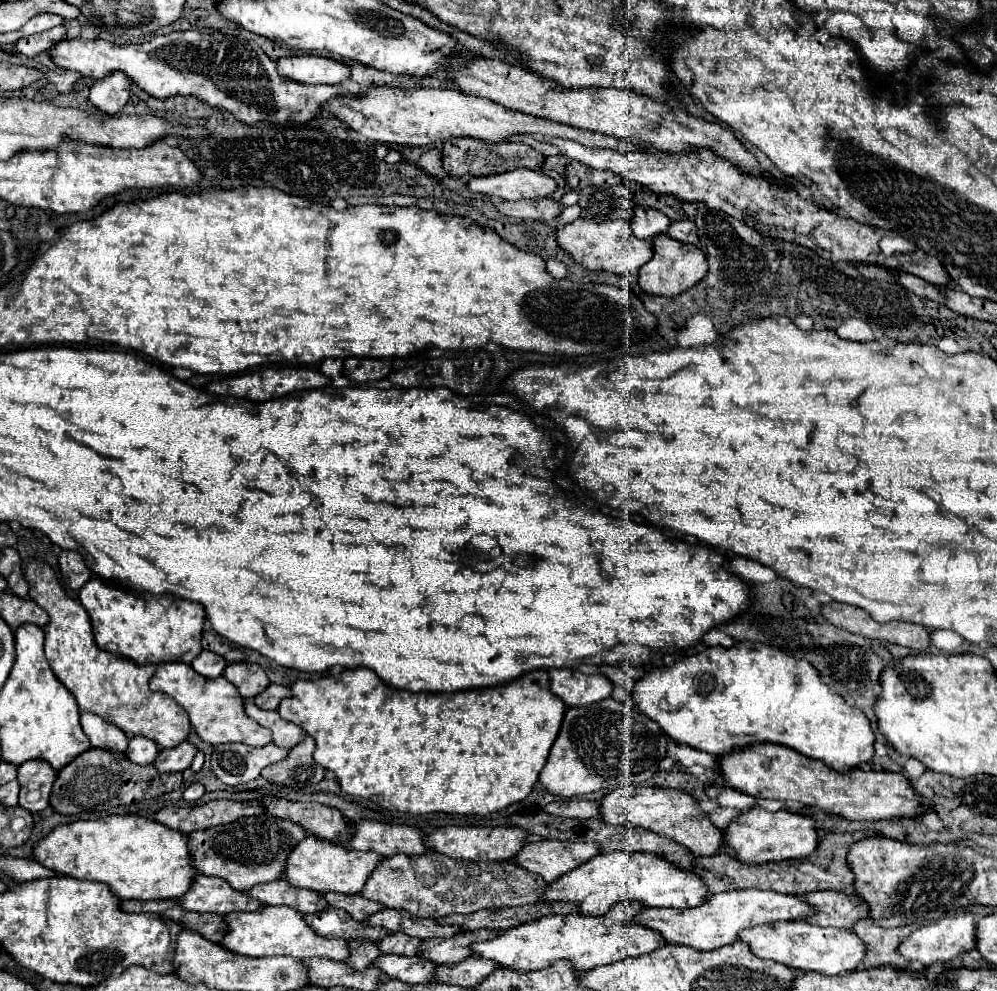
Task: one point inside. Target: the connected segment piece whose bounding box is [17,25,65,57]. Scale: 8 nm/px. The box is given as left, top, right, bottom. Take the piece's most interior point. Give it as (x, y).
(36, 44)

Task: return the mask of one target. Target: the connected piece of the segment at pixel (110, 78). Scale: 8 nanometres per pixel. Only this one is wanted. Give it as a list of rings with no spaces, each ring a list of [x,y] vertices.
[[[121,71],[109,73],[103,79],[97,79],[91,85],[91,93],[89,93],[89,101],[103,113],[115,115],[119,113],[127,99],[129,99],[129,89],[131,89],[131,81],[127,75],[123,75]]]

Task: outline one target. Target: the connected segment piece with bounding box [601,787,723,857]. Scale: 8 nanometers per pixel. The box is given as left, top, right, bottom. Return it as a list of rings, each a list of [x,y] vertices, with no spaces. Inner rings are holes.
[[[621,787],[601,801],[601,819],[611,825],[637,825],[651,829],[685,845],[693,855],[717,855],[723,847],[723,829],[715,827],[705,811],[699,809],[695,797],[687,797],[681,789],[661,787]]]

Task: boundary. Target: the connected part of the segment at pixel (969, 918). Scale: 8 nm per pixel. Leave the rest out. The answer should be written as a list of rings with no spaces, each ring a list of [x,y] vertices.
[[[961,913],[961,915],[953,915],[953,917],[945,917],[939,919],[933,925],[921,927],[917,931],[913,931],[901,945],[899,945],[899,953],[911,961],[919,961],[923,967],[929,967],[937,961],[951,961],[955,957],[959,957],[961,953],[967,953],[975,947],[977,943],[977,923],[975,923],[975,915],[973,913]]]

